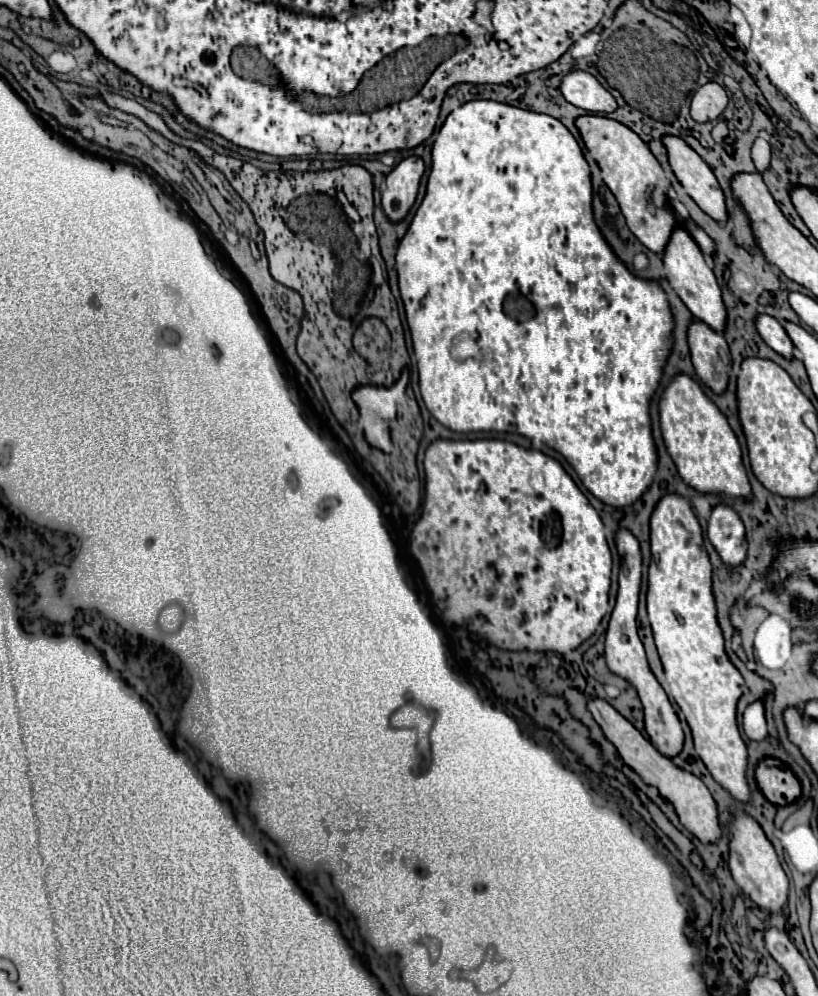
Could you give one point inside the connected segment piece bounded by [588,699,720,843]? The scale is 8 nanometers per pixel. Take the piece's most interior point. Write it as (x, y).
(697, 811)

